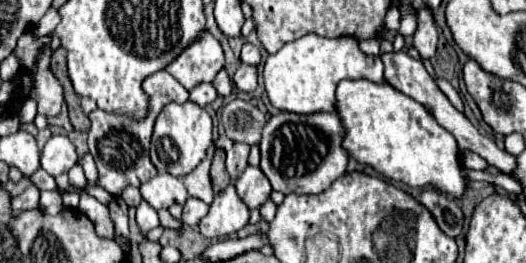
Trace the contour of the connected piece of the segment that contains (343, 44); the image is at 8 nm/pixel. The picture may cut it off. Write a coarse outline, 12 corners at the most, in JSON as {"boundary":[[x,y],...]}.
{"boundary":[[306,34],[266,58],[282,112],[334,112],[340,80],[384,82],[350,36]]}

